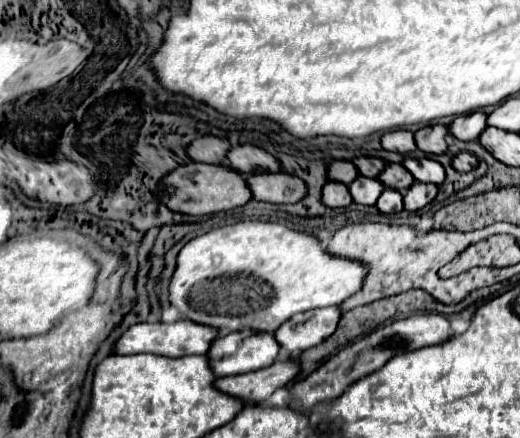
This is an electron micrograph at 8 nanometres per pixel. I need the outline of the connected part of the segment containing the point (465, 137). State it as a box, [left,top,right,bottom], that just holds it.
[448,111,486,141]

